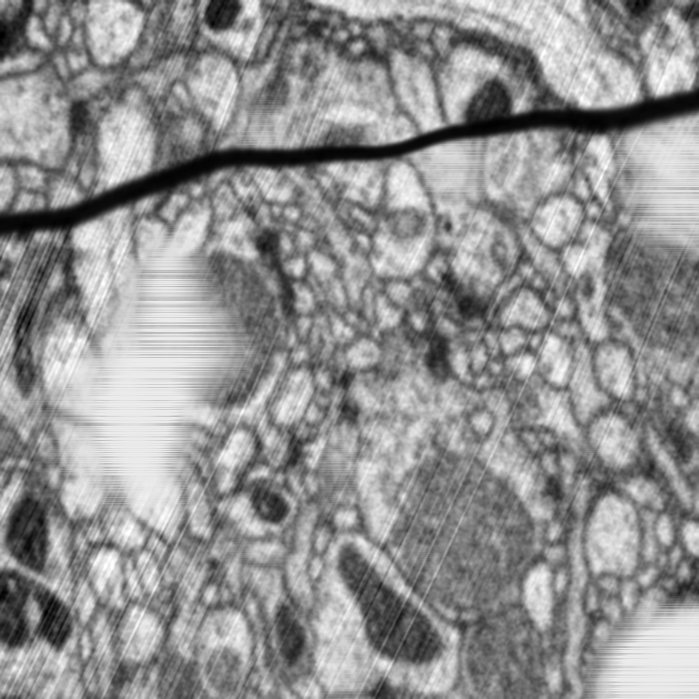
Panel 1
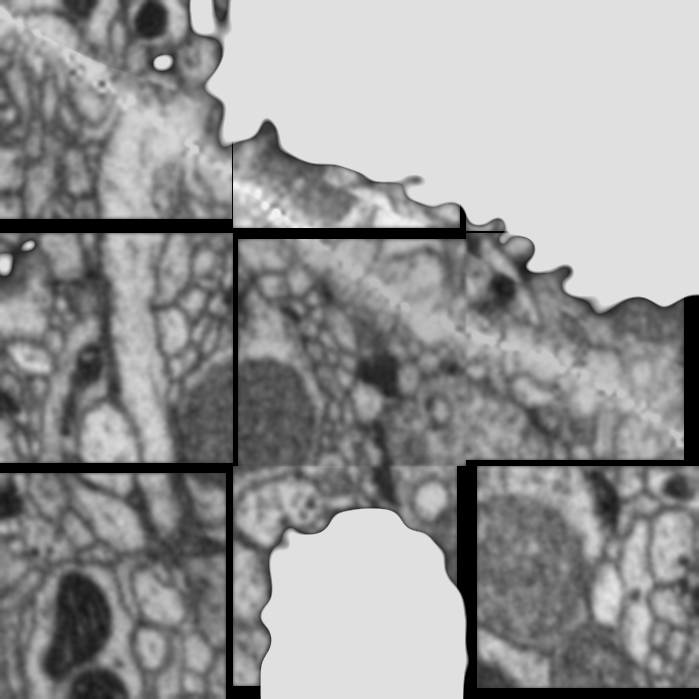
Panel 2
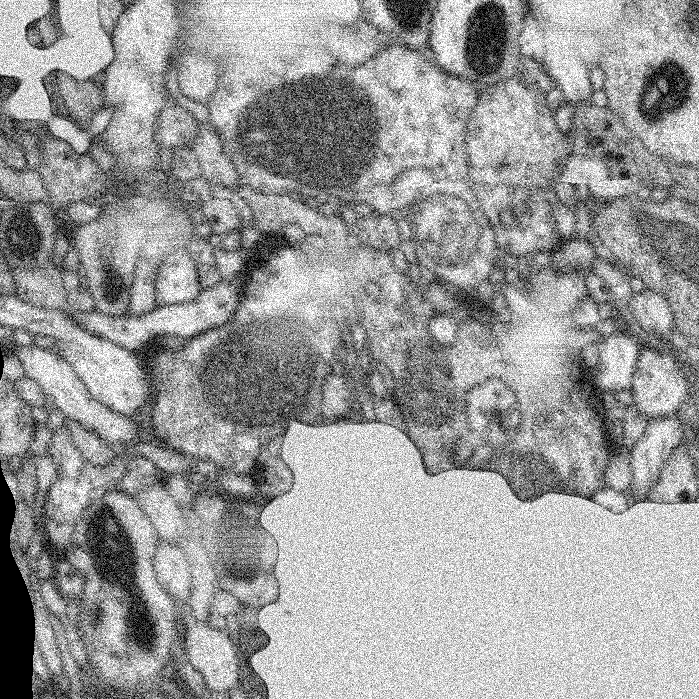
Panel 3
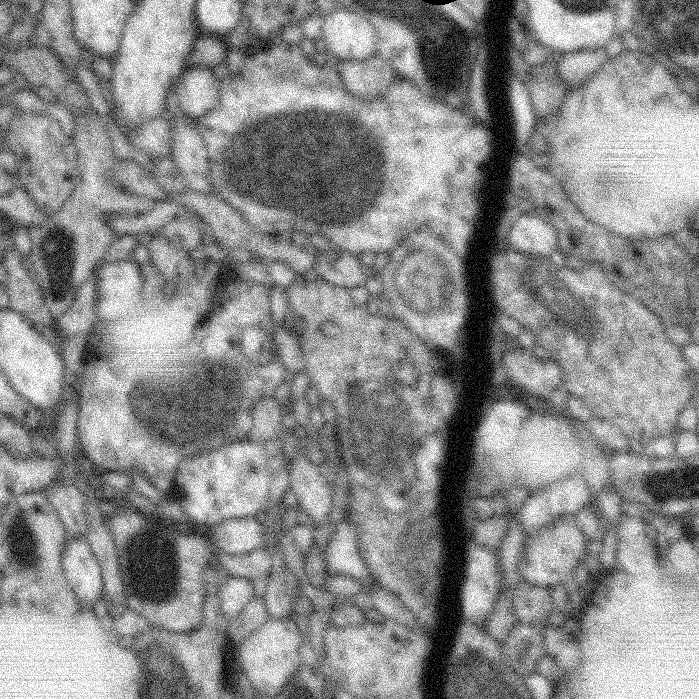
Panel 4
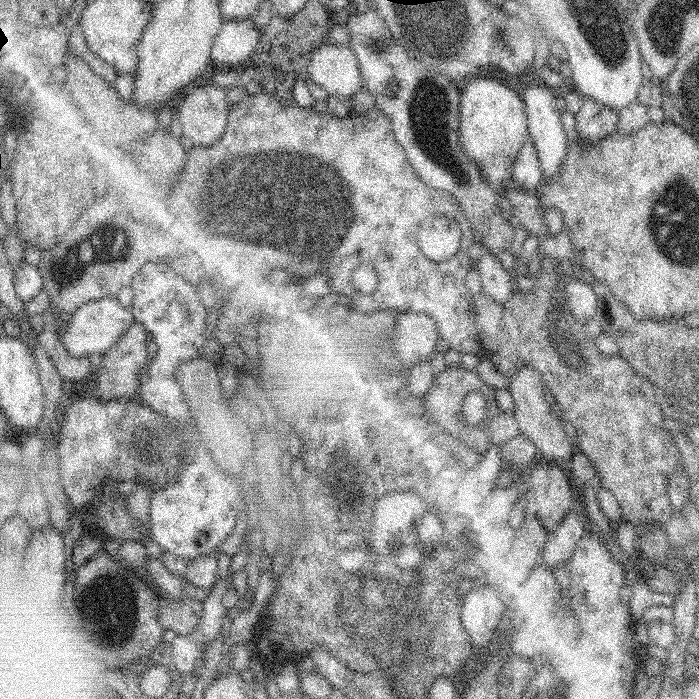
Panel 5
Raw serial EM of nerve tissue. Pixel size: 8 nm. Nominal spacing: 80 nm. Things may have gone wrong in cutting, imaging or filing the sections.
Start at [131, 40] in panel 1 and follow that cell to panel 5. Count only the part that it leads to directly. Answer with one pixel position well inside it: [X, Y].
[114, 21]

